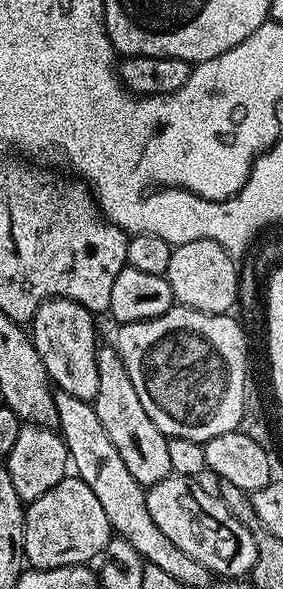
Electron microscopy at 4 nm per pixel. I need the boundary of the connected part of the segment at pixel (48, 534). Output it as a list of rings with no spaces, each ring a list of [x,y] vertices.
[[[76,476],[62,478],[56,488],[44,492],[44,496],[26,506],[22,552],[25,561],[33,569],[47,570],[93,563],[110,537],[110,521],[100,500],[96,500],[92,488],[88,488],[88,484]]]

